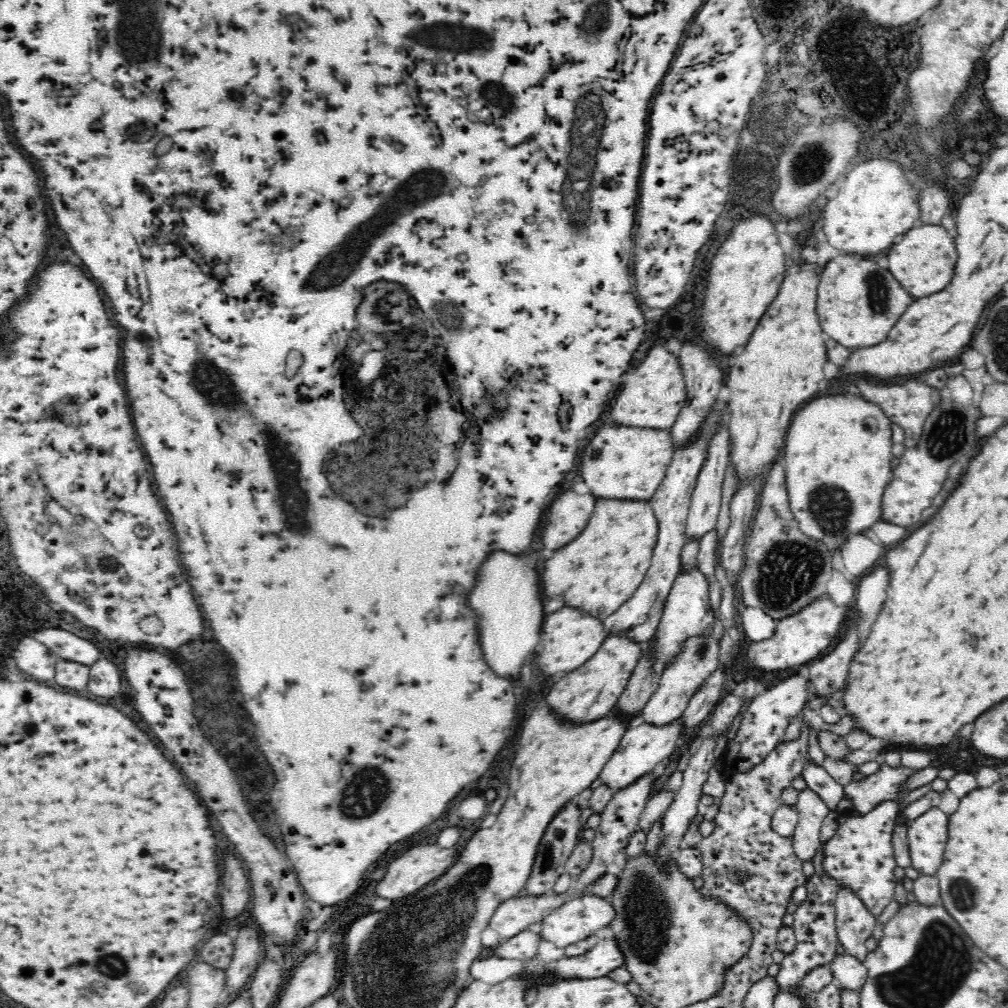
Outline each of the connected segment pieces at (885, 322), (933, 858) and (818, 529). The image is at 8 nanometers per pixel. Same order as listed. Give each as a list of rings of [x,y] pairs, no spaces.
[[[856,253],[830,256],[826,270],[819,276],[817,314],[827,338],[850,349],[868,348],[888,338],[888,332],[916,300],[904,292],[902,284],[872,260],[858,258]]]
[[[934,807],[916,817],[907,828],[911,866],[920,875],[937,874],[948,838],[947,826],[948,816]]]
[[[848,394],[848,396],[824,396],[824,398],[818,398],[806,406],[802,406],[798,411],[795,412],[793,416],[790,428],[785,436],[784,444],[784,468],[785,468],[785,481],[787,486],[787,493],[789,496],[789,505],[794,514],[794,518],[798,520],[800,524],[800,530],[810,536],[810,538],[816,538],[816,540],[822,540],[828,548],[832,548],[832,551],[840,548],[846,538],[850,534],[858,534],[858,532],[866,532],[870,526],[872,526],[876,521],[879,521],[880,518],[880,506],[882,506],[882,494],[884,494],[884,488],[886,484],[890,482],[893,471],[892,466],[890,465],[890,460],[892,460],[892,422],[884,414],[882,408],[873,402],[868,402],[861,395]]]

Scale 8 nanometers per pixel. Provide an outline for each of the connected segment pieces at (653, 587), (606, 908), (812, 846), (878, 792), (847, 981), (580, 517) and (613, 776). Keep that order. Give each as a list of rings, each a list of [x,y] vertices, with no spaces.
[[[717,399],[712,410],[710,410],[710,414],[706,416],[700,432],[694,434],[688,442],[684,442],[674,451],[660,486],[649,500],[659,524],[657,543],[650,566],[644,575],[642,584],[634,591],[634,594],[616,612],[602,620],[607,632],[621,630],[624,636],[643,644],[655,636],[664,612],[665,600],[680,573],[680,556],[685,545],[686,518],[698,473],[707,457],[707,446],[722,427],[729,428],[730,415],[727,402]]]
[[[579,894],[545,916],[540,922],[539,933],[542,940],[551,942],[557,949],[566,949],[568,946],[592,936],[600,928],[606,931],[612,916],[614,916],[614,908],[612,905],[608,905],[608,901],[604,901],[604,897]]]
[[[808,786],[799,792],[795,805],[799,810],[799,821],[792,836],[793,847],[798,858],[803,861],[812,860],[820,848],[818,834],[822,821],[831,809],[818,794],[810,791]]]
[[[880,762],[879,769],[867,776],[863,782],[850,784],[850,792],[855,812],[865,815],[884,801],[900,802],[907,796],[909,778],[918,770],[907,766],[892,768],[885,762]]]
[[[841,953],[836,954],[830,962],[826,963],[834,978],[840,980],[841,988],[860,990],[867,978],[867,966],[855,956]]]
[[[568,490],[558,500],[554,500],[546,514],[542,544],[550,550],[558,550],[564,544],[572,542],[588,524],[588,518],[594,510],[594,502],[594,496],[582,496],[574,490]]]
[[[682,718],[677,719],[674,723],[666,724],[664,727],[637,722],[623,734],[616,752],[610,757],[599,774],[600,780],[614,789],[615,792],[627,788],[630,784],[633,784],[632,782],[636,782],[640,776],[652,772],[652,769],[660,760],[666,758],[666,756],[669,757],[674,749],[680,746],[681,734],[685,726]]]

